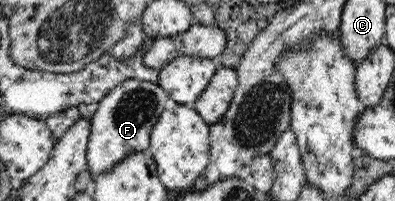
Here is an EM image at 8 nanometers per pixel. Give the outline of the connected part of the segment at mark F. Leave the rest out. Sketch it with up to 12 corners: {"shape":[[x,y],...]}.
{"shape":[[129,79],[96,105],[90,177],[148,151],[172,104],[154,82]]}

